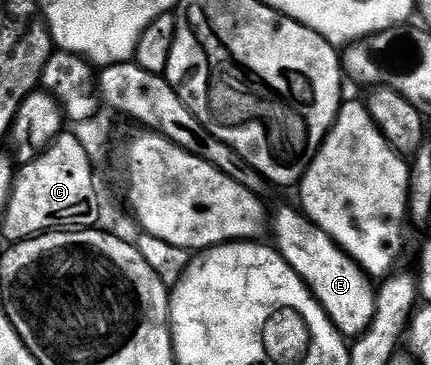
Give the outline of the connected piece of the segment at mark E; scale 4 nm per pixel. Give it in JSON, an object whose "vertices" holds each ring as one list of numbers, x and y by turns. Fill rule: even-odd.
{"vertices":[[297,208,279,211,272,225,276,227,276,248,282,257,310,286,314,298,324,307,338,332,347,339,357,339,372,324,377,313,376,285,366,272,331,239,320,226]]}

